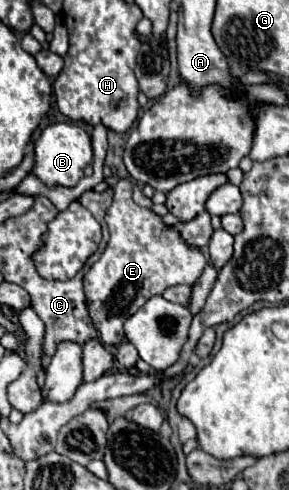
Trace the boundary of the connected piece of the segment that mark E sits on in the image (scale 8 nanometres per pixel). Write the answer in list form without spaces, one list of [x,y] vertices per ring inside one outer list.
[[[129,179],[117,181],[113,191],[113,203],[105,215],[111,239],[99,261],[83,277],[91,321],[107,345],[119,345],[125,339],[125,319],[141,309],[151,295],[161,295],[167,287],[179,283],[193,285],[207,267],[207,259],[199,247],[185,243],[175,227],[165,225],[157,213],[139,207],[131,199]]]

